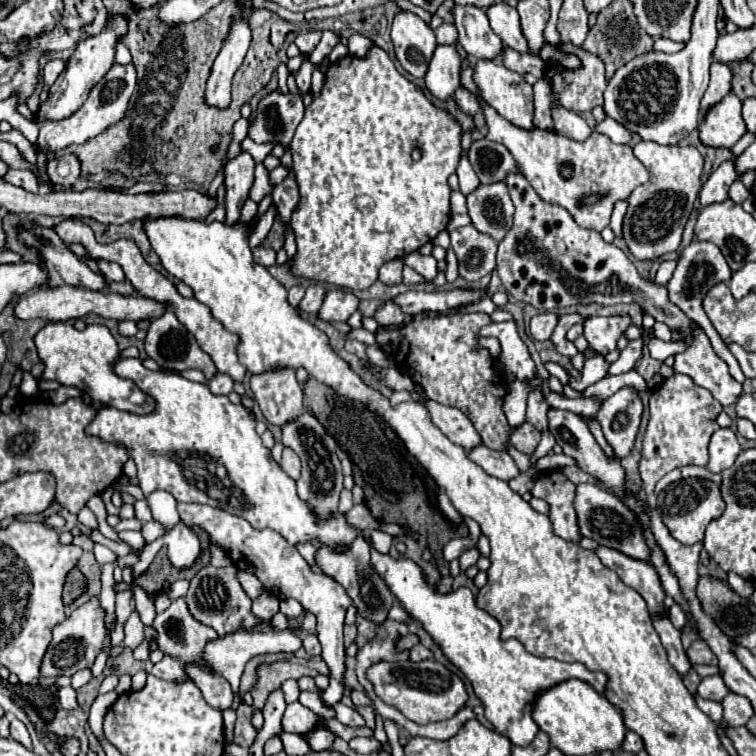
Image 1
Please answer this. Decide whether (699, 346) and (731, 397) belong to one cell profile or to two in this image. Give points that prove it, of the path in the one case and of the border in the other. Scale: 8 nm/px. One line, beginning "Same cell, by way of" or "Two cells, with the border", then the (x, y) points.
Same cell, by way of (700, 373), (727, 400)

